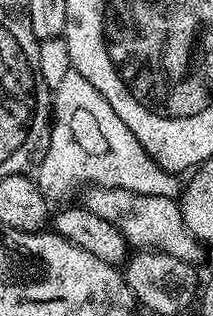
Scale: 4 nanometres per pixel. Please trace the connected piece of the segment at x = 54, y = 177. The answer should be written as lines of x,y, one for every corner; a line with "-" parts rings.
72,69
62,84
54,87
54,117
50,125
52,137
48,139
48,150
39,159
40,171
34,174
34,181
45,198
64,198
71,190
79,191
91,184
179,199
181,179
169,170
163,170
149,156
146,148
138,144
134,132
118,120
118,112
106,104
102,92
98,92
98,88
77,70

